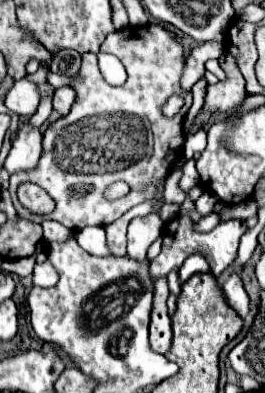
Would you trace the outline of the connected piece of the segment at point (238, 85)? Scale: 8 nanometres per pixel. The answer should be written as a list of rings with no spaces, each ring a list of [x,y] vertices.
[[[229,53],[223,55],[223,67],[227,71],[227,79],[219,81],[217,85],[207,87],[205,109],[211,113],[213,111],[231,111],[247,97],[245,79],[241,77],[241,71],[237,69],[237,63],[233,61],[233,57],[229,57]]]

